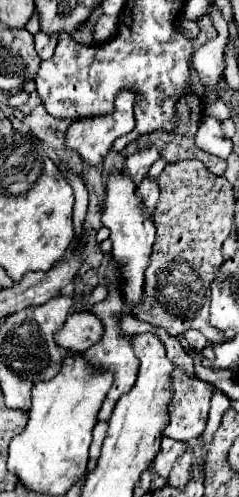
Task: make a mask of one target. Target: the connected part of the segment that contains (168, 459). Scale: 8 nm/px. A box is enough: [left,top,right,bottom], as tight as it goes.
[150,438,186,478]

